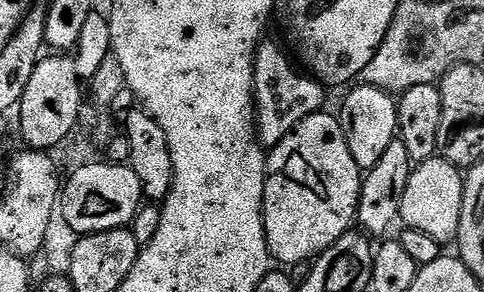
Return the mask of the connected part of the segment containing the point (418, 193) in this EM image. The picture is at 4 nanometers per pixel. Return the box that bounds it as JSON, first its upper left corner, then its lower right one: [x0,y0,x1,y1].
[400,156,465,244]

